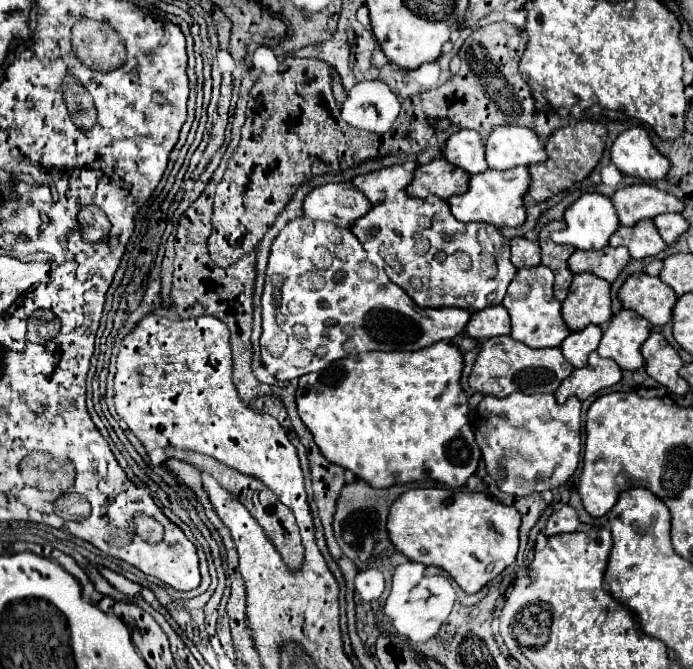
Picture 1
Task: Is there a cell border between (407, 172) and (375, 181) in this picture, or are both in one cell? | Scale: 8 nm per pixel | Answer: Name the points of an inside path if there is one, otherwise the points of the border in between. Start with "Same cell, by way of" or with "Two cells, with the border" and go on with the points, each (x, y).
Same cell, by way of (391, 177)

